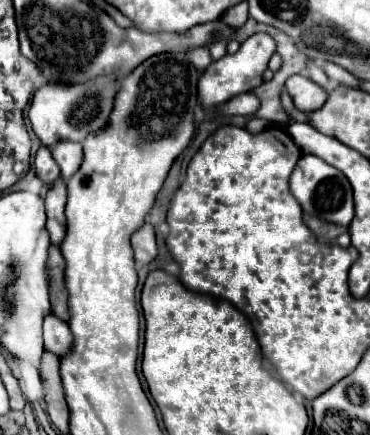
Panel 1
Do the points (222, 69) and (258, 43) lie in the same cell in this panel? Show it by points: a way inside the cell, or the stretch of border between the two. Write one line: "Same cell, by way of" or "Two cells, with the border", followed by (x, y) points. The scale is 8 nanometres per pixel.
Same cell, by way of (242, 61)

